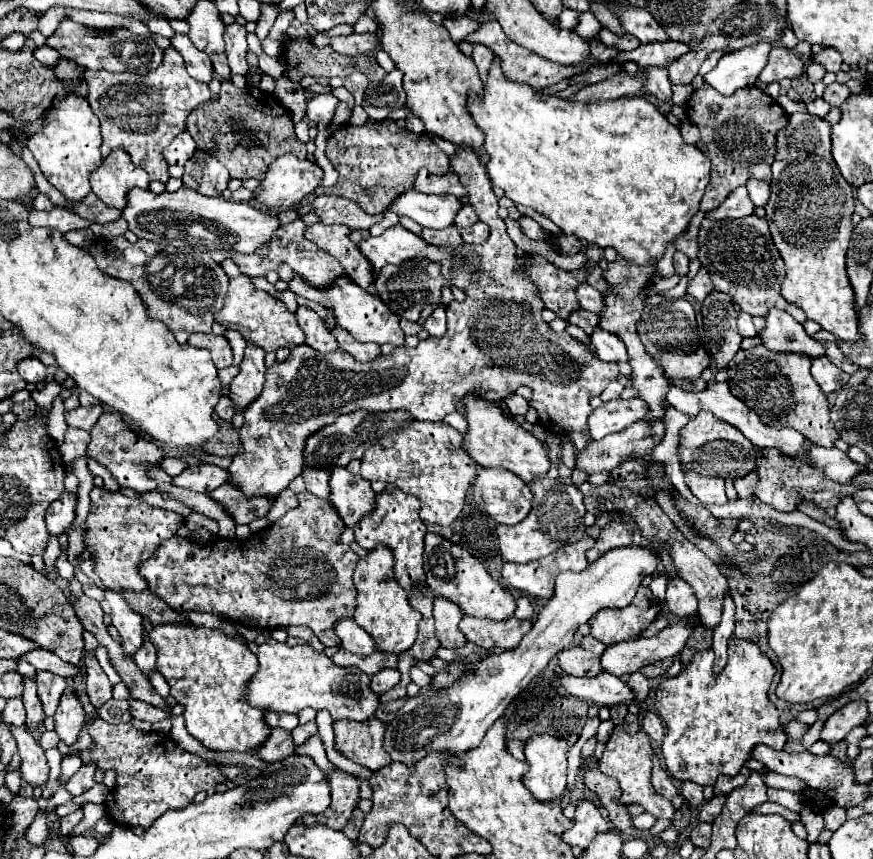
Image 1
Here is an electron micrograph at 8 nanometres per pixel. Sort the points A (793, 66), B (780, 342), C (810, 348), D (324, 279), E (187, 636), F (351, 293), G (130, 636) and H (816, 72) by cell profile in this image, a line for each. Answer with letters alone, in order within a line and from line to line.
A
B C
D
E
F
G
H

